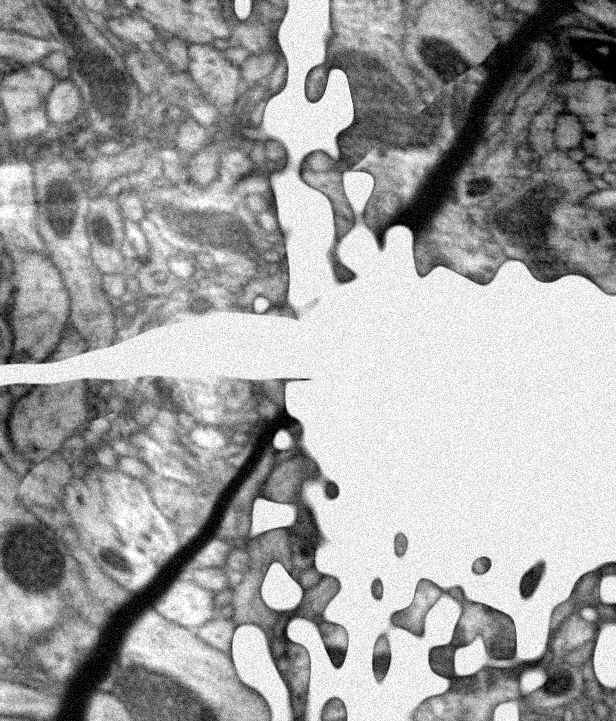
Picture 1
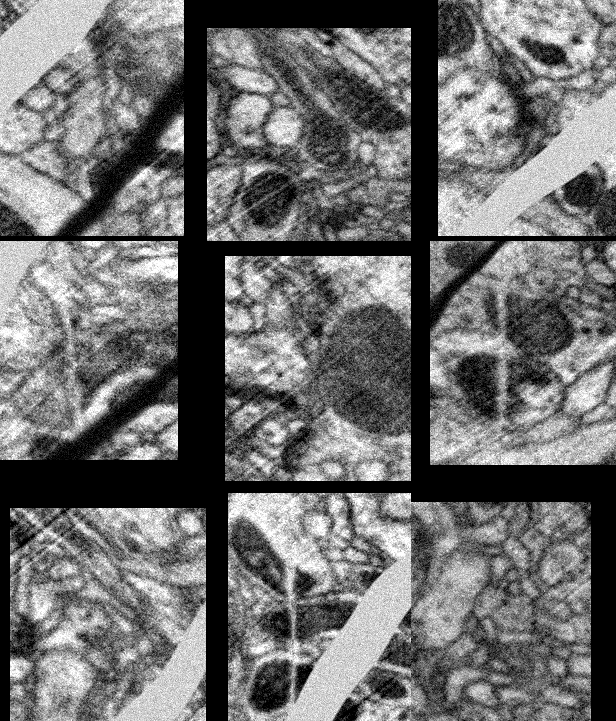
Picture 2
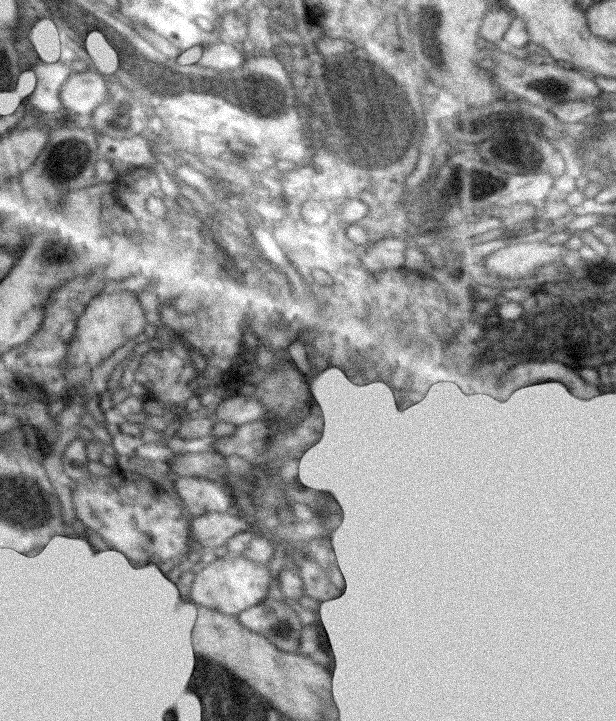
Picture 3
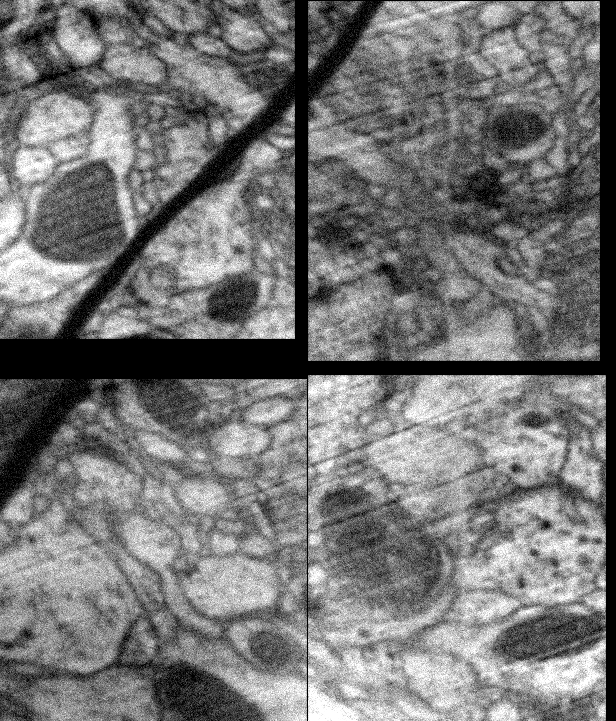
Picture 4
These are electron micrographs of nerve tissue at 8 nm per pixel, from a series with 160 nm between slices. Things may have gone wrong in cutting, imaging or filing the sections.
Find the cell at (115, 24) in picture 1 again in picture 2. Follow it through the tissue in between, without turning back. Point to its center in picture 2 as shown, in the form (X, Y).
(350, 62)

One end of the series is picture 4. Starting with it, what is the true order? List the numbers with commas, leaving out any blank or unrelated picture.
4, 3, 2, 1

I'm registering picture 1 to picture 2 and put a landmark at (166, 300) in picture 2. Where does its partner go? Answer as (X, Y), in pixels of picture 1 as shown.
(564, 239)

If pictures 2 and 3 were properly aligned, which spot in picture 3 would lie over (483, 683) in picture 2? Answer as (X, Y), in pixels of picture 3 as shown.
(117, 431)

